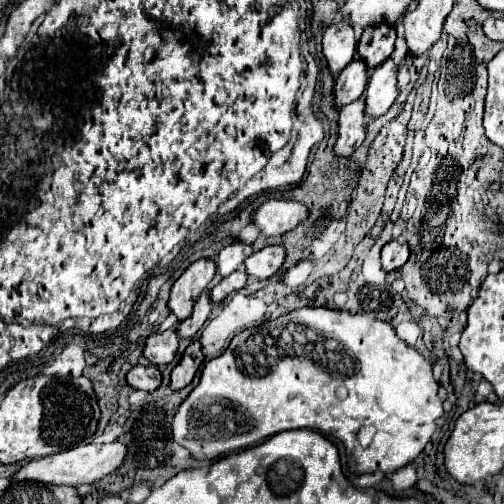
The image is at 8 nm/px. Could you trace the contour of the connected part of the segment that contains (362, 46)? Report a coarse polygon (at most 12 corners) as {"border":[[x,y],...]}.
{"border":[[389,23],[365,27],[359,55],[369,69],[383,63],[395,49]]}

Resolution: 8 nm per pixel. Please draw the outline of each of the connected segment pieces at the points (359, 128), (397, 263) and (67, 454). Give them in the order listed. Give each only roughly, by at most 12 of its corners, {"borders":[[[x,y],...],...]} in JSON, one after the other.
{"borders":[[[365,101],[341,109],[337,157],[365,141]],[[389,241],[381,251],[385,271],[397,271],[409,259],[409,245]],[[123,441],[89,443],[27,463],[13,477],[95,483],[123,465]]]}

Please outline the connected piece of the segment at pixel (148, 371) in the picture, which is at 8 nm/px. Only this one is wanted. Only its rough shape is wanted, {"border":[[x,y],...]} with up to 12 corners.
{"border":[[135,365],[127,373],[133,389],[155,391],[161,371],[155,365]]}

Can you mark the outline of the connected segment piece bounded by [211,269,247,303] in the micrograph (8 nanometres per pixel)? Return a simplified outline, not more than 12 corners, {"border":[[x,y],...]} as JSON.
{"border":[[237,269],[211,291],[211,301],[221,303],[227,295],[243,289],[247,273]]}

